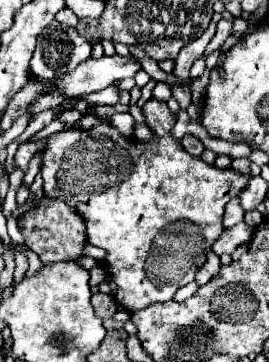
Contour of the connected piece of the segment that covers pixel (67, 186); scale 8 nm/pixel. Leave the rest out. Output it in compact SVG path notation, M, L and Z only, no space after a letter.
M150 99L146 105L144 105L144 113L146 113L146 125L154 131L154 139L152 141L137 141L136 138L128 139L124 135L120 135L108 119L100 121L96 127L92 129L64 129L64 131L58 131L54 135L50 135L46 139L46 147L40 151L42 155L42 163L40 163L40 173L42 173L42 179L44 179L44 195L48 199L62 199L66 201L72 209L76 209L80 213L80 217L84 219L86 223L86 243L94 245L94 247L100 247L106 251L106 259L104 259L104 269L108 271L110 279L116 283L116 301L126 307L128 311L136 311L136 309L142 309L142 307L148 307L152 303L158 303L158 301L168 301L174 297L174 293L188 285L190 281L194 281L194 275L196 271L206 263L206 257L208 253L212 251L212 245L214 241L220 237L220 233L224 231L224 225L222 225L222 219L224 219L224 207L226 203L234 197L234 195L240 195L242 189L246 187L246 179L240 177L240 173L236 173L234 169L216 169L214 165L206 165L202 159L198 157L192 157L188 155L172 137L170 137L170 129L172 125L176 123L176 115L168 109L168 105L164 101L158 101L158 99Z

